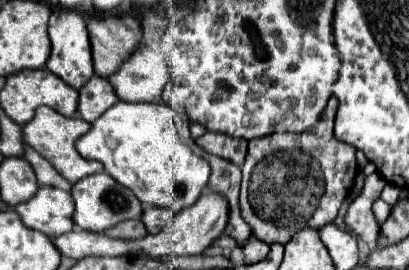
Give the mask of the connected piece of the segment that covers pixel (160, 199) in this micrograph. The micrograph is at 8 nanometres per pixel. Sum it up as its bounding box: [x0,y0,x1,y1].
[76,102,210,212]

